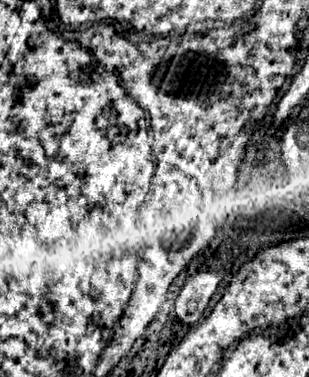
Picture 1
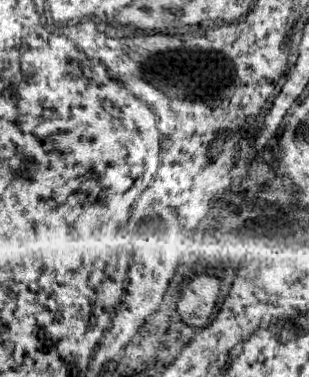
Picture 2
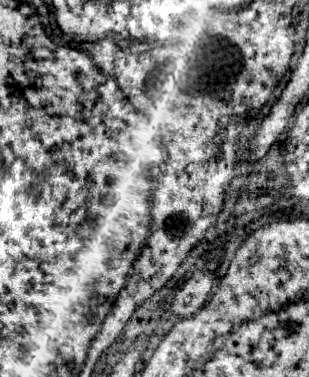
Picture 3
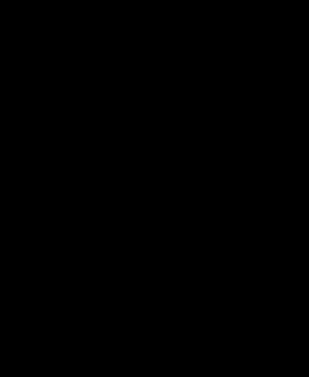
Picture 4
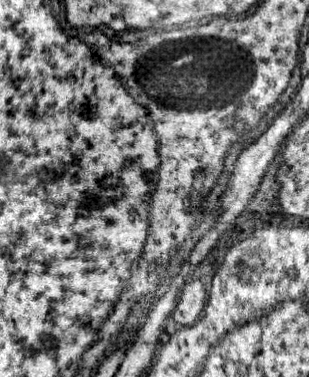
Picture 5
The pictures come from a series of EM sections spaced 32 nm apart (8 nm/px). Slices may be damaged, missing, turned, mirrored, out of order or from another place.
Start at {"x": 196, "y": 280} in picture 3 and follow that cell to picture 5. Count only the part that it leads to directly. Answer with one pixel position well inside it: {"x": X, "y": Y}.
{"x": 191, "y": 304}

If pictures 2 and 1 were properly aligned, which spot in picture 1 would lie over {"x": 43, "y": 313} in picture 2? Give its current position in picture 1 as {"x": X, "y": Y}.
{"x": 35, "y": 317}

